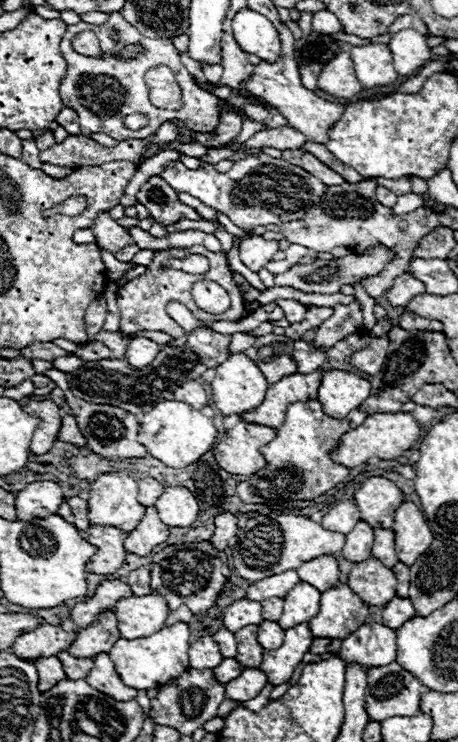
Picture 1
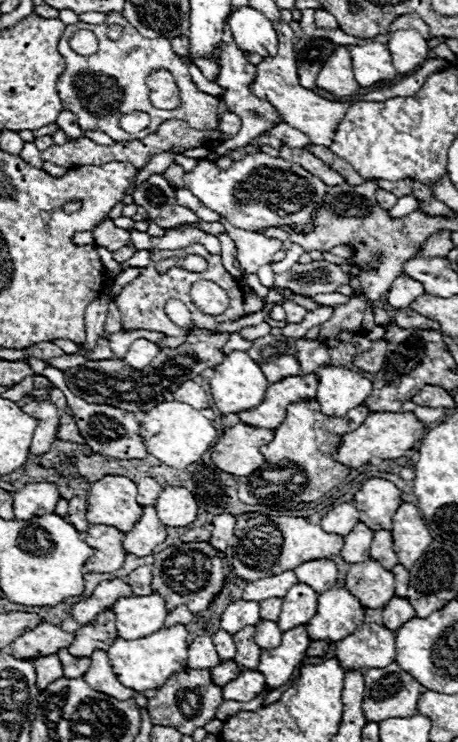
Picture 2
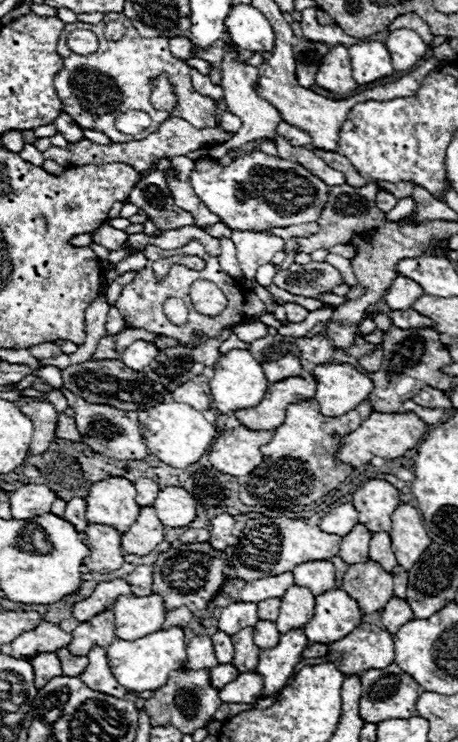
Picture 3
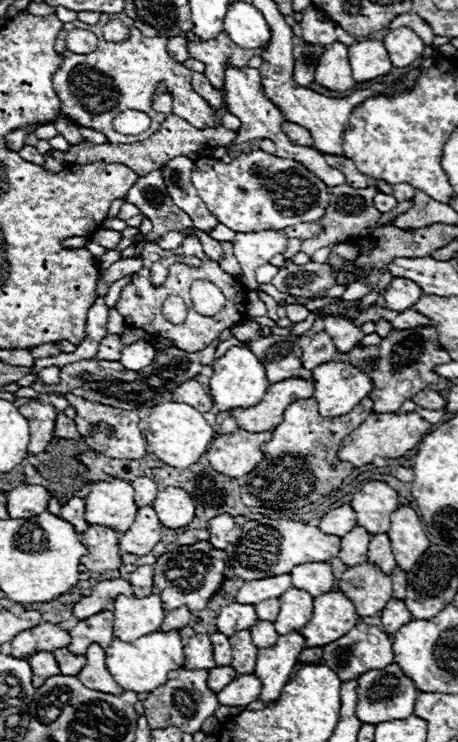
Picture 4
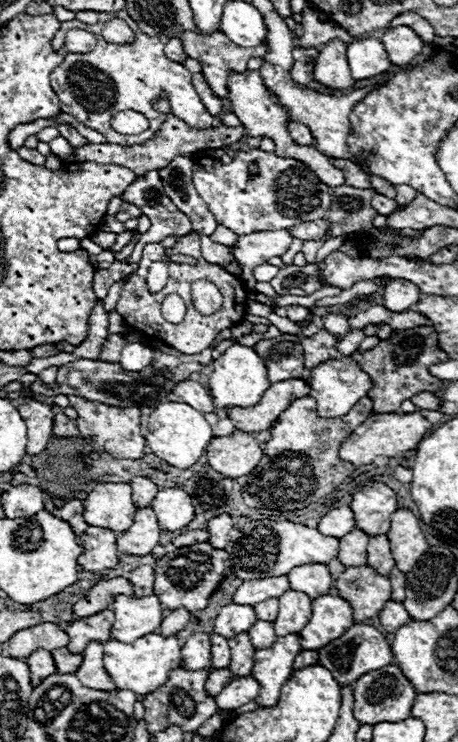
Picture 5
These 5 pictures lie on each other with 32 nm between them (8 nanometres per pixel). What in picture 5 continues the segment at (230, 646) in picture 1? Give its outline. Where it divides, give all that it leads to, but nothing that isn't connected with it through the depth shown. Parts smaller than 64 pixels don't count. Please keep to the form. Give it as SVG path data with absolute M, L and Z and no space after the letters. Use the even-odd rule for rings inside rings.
M212 634L212 666L210 670L220 670L220 668L228 668L230 664L230 648L228 648L228 640L226 638L216 638Z

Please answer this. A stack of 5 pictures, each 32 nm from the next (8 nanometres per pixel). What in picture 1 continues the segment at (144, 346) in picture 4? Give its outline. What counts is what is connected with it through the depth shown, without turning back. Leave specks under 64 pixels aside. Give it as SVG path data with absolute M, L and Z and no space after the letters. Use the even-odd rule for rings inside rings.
M136 338L128 346L126 362L132 368L144 368L144 366L148 366L156 358L158 352L160 352L160 346L156 342L152 342L148 338Z

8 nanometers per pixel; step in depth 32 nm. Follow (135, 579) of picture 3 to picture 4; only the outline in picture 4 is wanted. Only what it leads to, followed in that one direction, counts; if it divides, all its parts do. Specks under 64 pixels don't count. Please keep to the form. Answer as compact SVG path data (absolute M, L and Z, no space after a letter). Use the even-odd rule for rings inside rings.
M138 566L134 572L126 574L128 582L132 582L134 596L148 596L152 594L152 584L154 584L154 570L152 566Z

